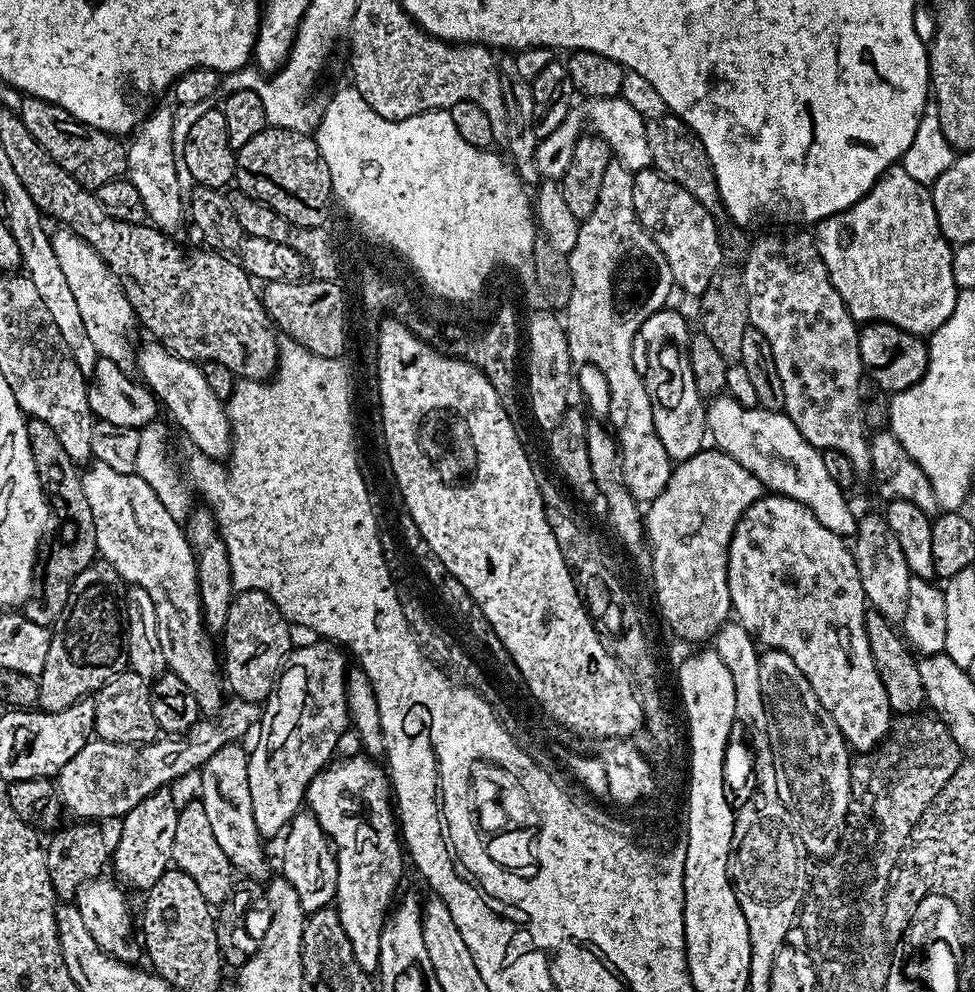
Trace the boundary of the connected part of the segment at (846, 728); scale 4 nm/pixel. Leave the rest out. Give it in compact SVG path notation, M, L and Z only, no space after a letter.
M765 494L743 512L734 530L728 551L728 585L735 619L765 649L790 654L794 666L798 666L806 682L810 682L820 705L834 718L849 749L857 753L871 752L889 735L894 713L878 678L866 638L862 578L858 578L853 549L844 544L847 544L845 537L834 534L834 530L826 530L802 502L789 496Z

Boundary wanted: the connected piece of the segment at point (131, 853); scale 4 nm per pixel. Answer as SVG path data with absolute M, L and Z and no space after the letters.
M168 790L150 794L122 817L120 841L115 841L114 851L110 856L110 864L128 884L147 890L155 886L158 878L172 864L172 847L174 846L174 830L178 826L178 809L172 804Z

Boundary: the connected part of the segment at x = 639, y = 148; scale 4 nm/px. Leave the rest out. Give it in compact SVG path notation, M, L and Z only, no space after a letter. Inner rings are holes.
M621 95L597 100L585 99L577 103L562 118L562 126L554 130L554 134L543 137L536 146L536 171L544 180L559 181L566 174L566 166L570 166L570 154L574 154L574 146L580 136L585 135L584 128L589 124L591 131L610 146L613 157L619 160L629 172L635 174L643 172L652 163L650 146L646 146L646 121L630 102L626 102Z

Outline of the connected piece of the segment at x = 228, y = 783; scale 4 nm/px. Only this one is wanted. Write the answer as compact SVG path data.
M240 746L224 747L202 768L201 794L199 804L206 810L210 821L210 831L214 834L222 854L226 854L237 873L260 876L264 872L264 848L258 826L254 822L254 806L250 802L250 782L248 781L248 752Z

